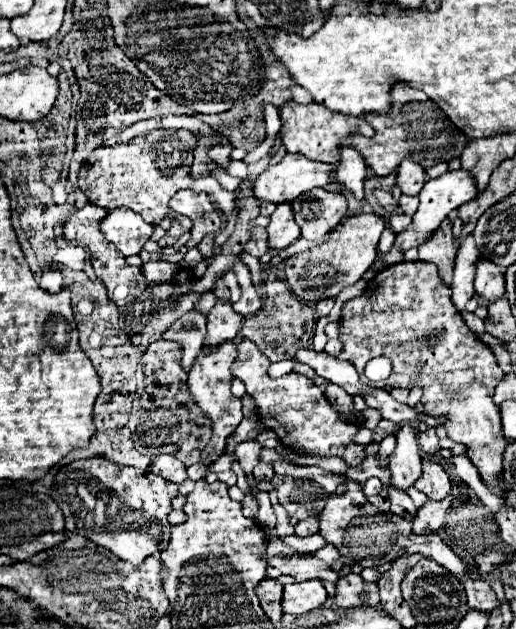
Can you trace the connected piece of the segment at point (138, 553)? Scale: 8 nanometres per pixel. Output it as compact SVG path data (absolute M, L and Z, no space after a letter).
M104 457L76 459L56 471L50 497L66 515L66 531L88 537L116 557L140 565L144 557L158 553L170 539L170 501L178 495L178 485L154 475L110 463Z

